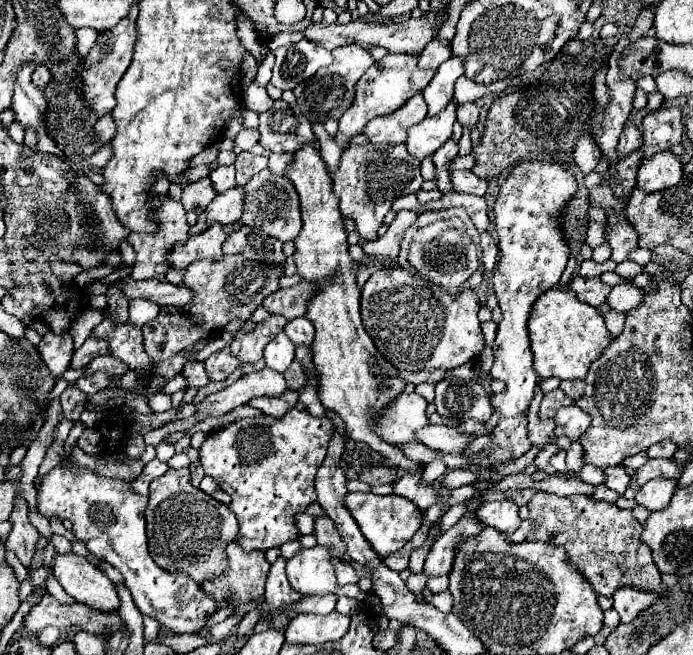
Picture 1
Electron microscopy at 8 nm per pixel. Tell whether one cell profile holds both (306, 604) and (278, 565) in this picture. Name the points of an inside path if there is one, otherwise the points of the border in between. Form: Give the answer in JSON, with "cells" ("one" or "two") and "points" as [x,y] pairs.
{"cells":"two","points":[[286,608],[290,607],[291,604],[295,604],[295,602],[298,602],[303,596]]}

